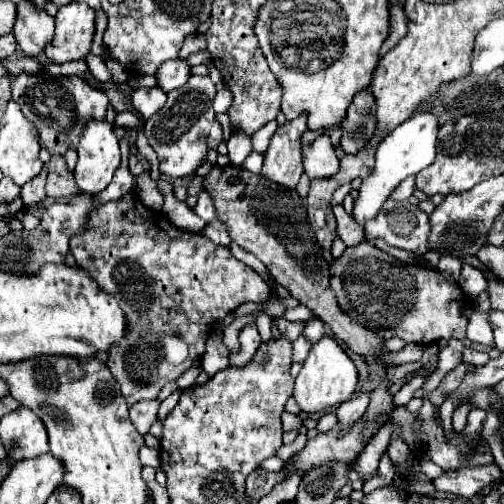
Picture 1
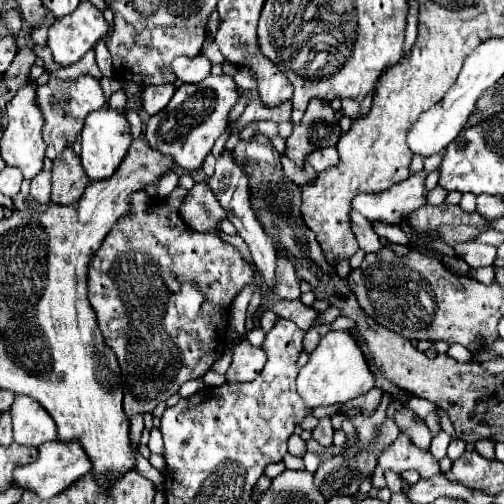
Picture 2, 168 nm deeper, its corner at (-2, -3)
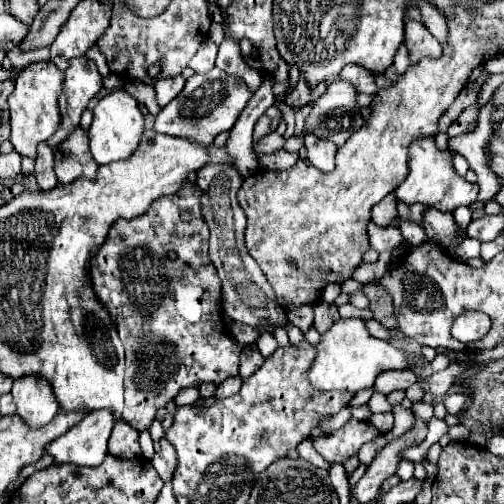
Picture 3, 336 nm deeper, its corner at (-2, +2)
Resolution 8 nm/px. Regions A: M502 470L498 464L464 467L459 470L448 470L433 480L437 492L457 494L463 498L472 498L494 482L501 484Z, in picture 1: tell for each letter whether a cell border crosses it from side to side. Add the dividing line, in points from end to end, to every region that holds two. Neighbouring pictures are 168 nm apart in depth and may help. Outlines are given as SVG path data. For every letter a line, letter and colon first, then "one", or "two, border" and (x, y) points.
A: one

